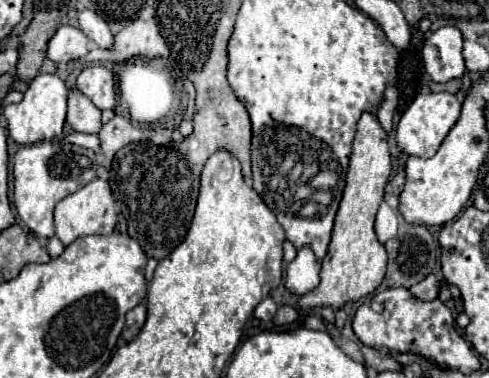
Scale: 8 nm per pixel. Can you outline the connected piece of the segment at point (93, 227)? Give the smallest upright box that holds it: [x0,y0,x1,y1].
[55,178,117,246]

